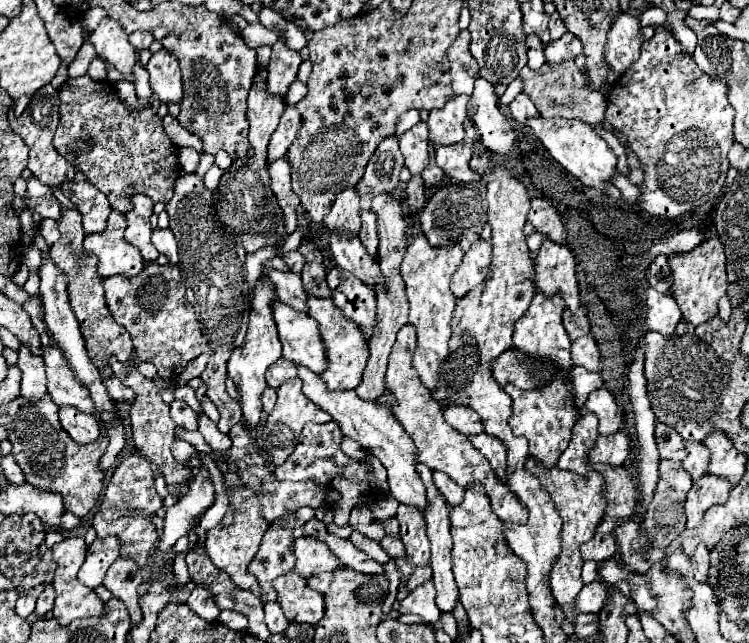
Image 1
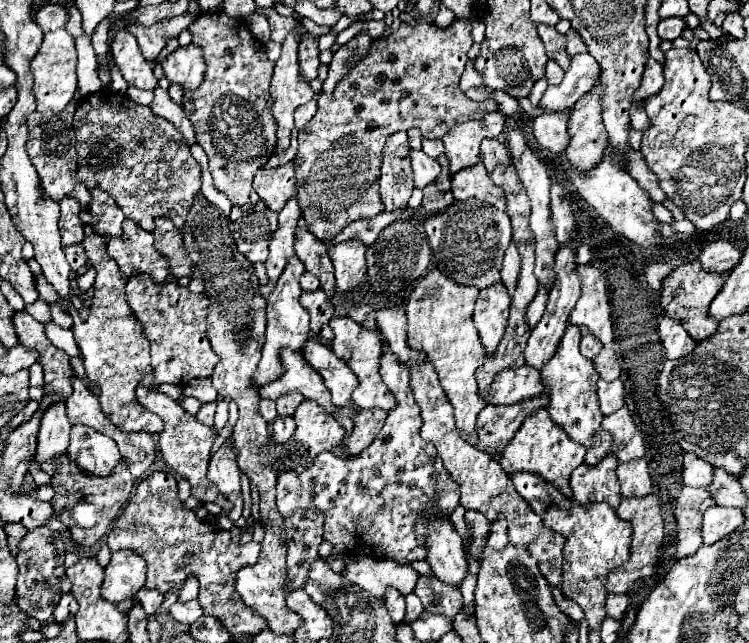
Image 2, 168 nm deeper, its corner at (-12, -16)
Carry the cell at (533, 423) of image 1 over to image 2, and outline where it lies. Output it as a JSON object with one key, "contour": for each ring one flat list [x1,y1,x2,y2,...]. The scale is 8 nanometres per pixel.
{"contour":[[537,410,533,416,529,416,529,420,525,420,521,424,521,428,517,430,515,438,507,444,507,448,503,450,503,456,499,460,503,472,507,476,515,474,515,472,531,472,541,476,545,482,551,482,563,496,571,496,571,488,569,488,569,476,571,472,583,464,585,458,585,446,573,442,563,430,561,426,557,426,547,410]]}

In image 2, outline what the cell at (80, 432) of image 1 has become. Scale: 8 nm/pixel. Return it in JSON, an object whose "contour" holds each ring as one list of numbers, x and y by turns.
{"contour":[[73,426,69,460,77,468,91,476,109,476,113,468,121,462,121,454,109,436,99,434,85,426]]}

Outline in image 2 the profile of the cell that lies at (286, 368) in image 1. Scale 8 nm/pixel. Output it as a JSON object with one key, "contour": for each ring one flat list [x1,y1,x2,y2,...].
{"contour":[[297,392,281,396,281,398,277,400,277,412,279,412,279,416,293,416,295,410,297,410,297,406,299,406,303,400,305,400,305,398,303,398,301,394,297,394]]}

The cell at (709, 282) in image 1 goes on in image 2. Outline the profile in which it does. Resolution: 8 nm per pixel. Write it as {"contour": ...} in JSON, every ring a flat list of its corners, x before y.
{"contour":[[693,260,693,262,685,262,681,266,677,266,661,284,661,290,659,290,659,306,663,310,665,316,671,316,671,318,677,318,685,330,689,332,689,336,693,336,695,342,701,342,709,336,713,336,717,332,717,322,715,320,709,320,709,304,711,300,717,296,717,292,721,290,723,282,727,280,729,272,719,272,719,274,711,274,711,272,705,272,699,264,699,260]]}

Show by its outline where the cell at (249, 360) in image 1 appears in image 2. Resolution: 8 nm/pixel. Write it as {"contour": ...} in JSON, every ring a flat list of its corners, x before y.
{"contour":[[291,256,287,260,287,266,273,290,273,294,267,300,267,332,265,332,265,346,263,346,263,358,257,366,257,372,253,376,253,380,257,380,257,388,261,388,261,384,269,384,273,380,277,380,277,376,281,376,281,362,277,356,279,348,301,348,307,340,309,334,309,312,299,304,299,296,303,292,299,278,305,274,305,266,297,256]]}

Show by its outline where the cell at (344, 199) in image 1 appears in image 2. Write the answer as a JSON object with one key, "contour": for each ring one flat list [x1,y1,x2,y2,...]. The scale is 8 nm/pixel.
{"contour":[[347,240,329,248,329,258,335,268,335,280,337,280,335,292,337,294,357,290,363,284,365,252,367,252,367,246,363,246,359,240]]}

